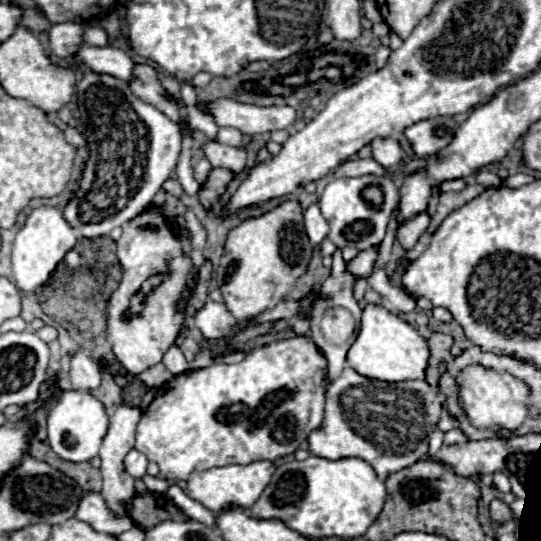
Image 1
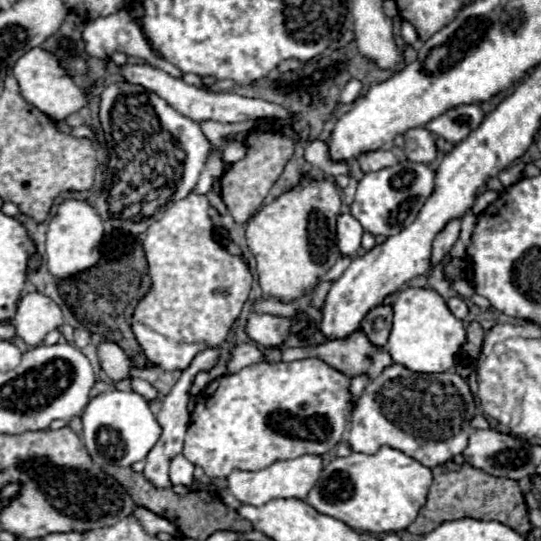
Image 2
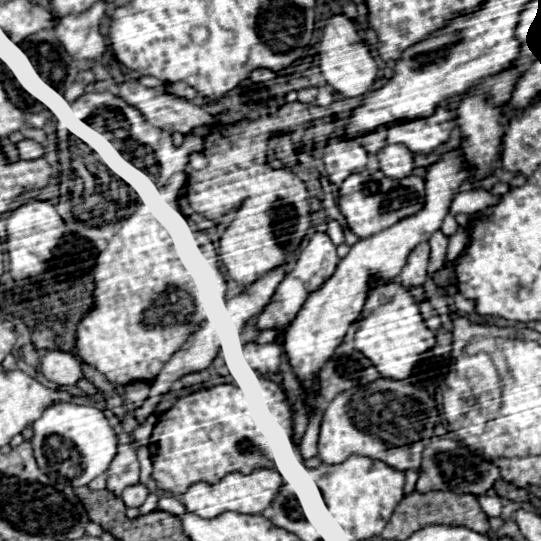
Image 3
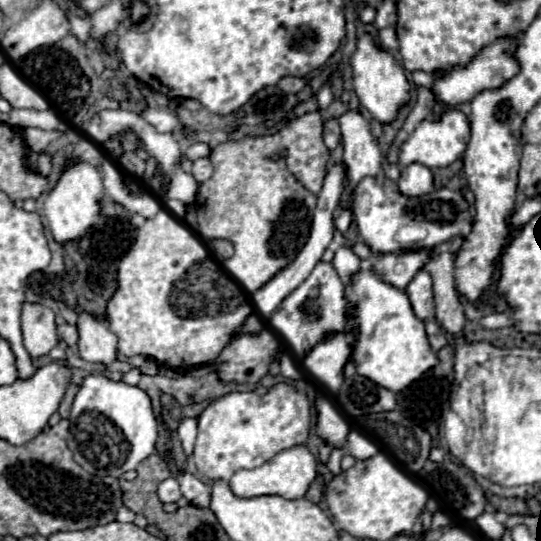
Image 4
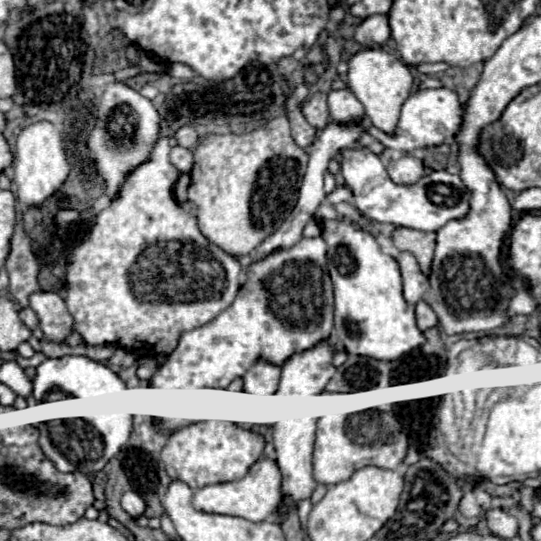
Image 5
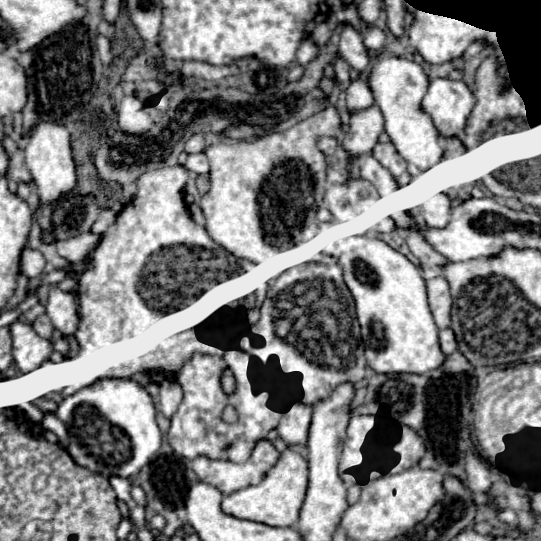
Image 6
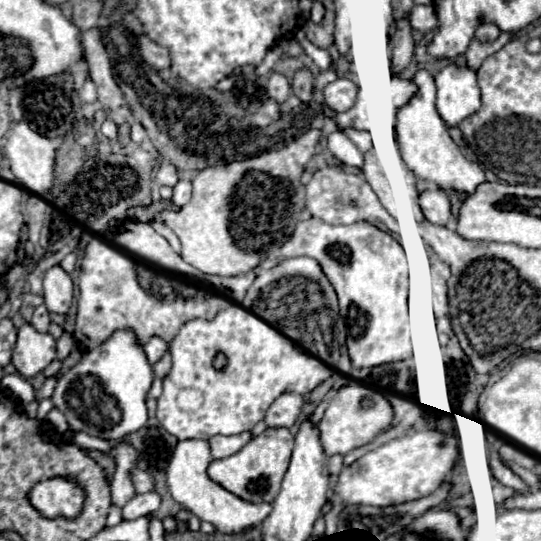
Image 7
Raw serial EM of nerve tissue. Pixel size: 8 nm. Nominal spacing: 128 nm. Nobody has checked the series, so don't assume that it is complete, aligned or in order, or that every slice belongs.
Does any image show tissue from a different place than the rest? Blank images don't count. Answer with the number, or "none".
none

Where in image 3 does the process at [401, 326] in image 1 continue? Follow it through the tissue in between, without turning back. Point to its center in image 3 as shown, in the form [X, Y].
[392, 334]

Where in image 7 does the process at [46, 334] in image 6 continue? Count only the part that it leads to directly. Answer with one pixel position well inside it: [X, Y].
[41, 321]

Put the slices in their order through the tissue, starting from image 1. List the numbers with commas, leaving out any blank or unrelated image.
1, 2, 3, 4, 5, 6, 7

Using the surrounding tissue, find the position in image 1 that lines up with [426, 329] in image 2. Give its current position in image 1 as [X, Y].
[389, 337]

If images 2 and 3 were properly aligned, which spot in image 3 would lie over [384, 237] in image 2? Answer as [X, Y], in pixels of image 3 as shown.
[356, 245]

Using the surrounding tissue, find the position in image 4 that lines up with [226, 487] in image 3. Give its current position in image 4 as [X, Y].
[268, 474]

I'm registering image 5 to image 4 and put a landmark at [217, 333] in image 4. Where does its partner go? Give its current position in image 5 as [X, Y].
[185, 321]

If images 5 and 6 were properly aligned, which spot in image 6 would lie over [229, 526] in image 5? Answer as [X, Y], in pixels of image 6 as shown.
[261, 531]

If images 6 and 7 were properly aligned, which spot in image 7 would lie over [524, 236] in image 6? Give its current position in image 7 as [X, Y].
[523, 214]

